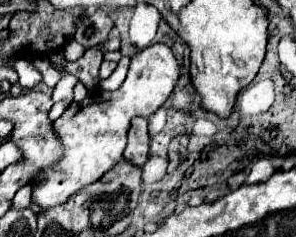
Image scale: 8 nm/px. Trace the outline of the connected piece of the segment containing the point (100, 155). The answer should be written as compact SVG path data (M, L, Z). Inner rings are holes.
M155 43L131 57L127 79L117 91L109 91L109 97L105 101L93 101L89 105L73 101L53 123L57 127L57 133L61 135L61 141L65 143L65 159L61 159L57 165L49 167L45 175L41 175L41 183L37 183L37 187L33 189L35 203L41 207L61 205L65 203L65 199L69 199L69 195L93 183L117 161L121 161L131 119L149 119L167 101L179 79L179 73L181 69L173 51L163 43Z

